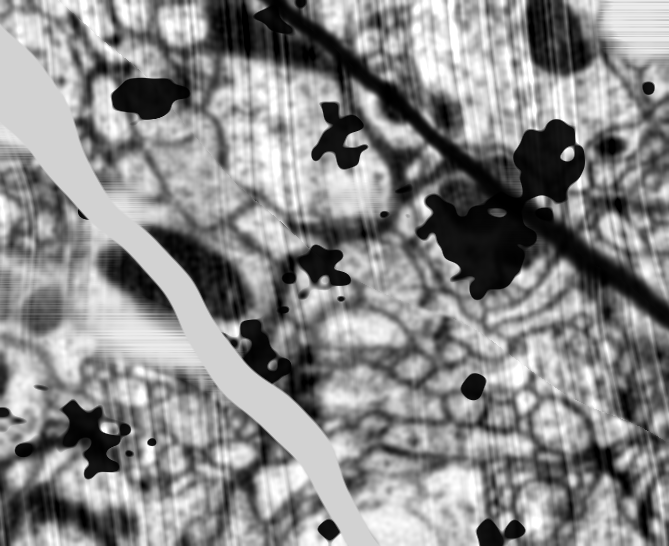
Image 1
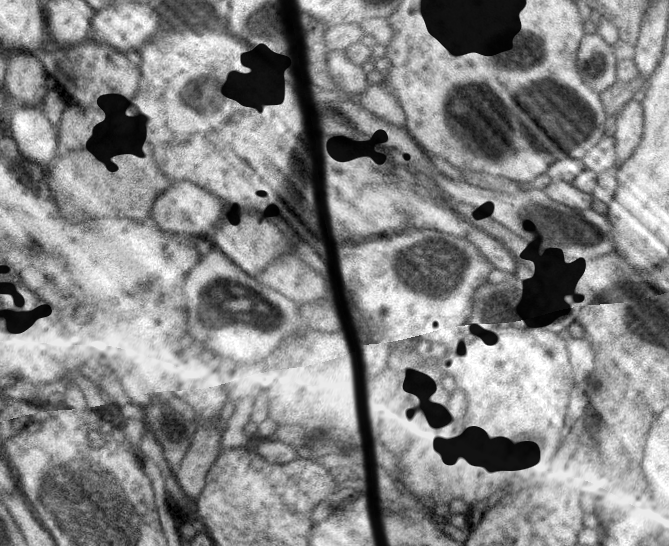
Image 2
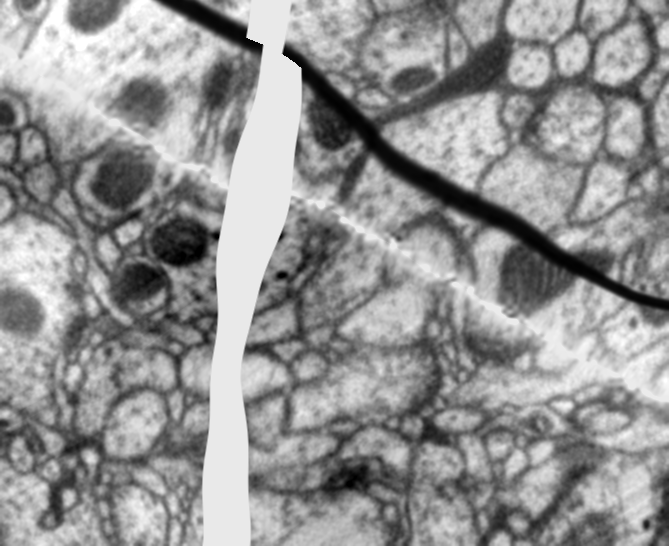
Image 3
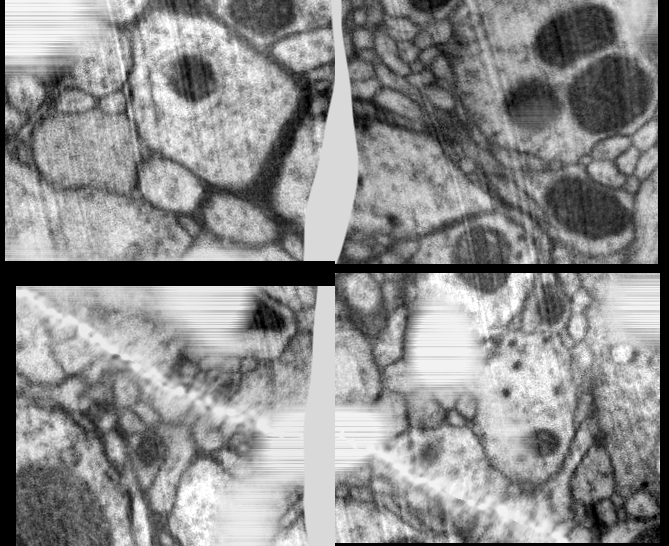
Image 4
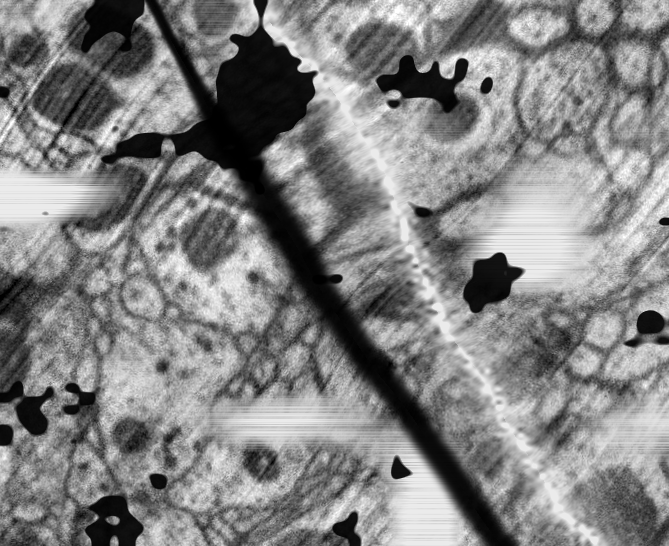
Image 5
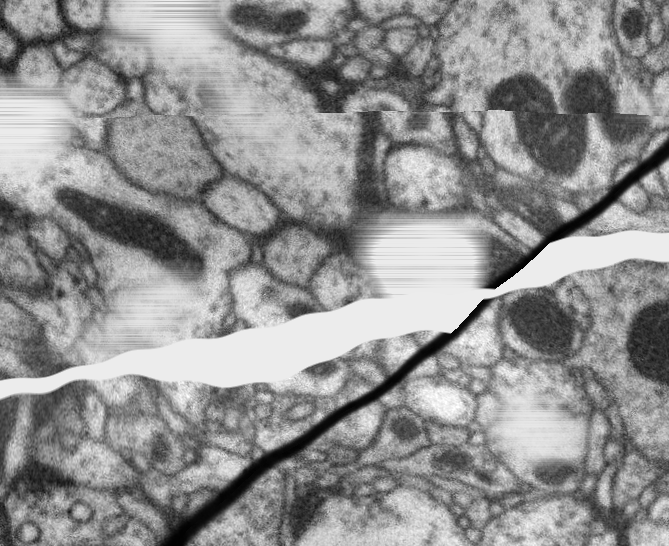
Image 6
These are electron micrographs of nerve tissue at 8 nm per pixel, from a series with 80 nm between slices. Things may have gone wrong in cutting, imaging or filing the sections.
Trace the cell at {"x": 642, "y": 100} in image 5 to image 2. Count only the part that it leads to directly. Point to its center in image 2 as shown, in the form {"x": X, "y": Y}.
{"x": 37, "y": 138}

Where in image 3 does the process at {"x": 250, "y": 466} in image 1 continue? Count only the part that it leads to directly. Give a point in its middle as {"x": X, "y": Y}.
{"x": 449, "y": 422}

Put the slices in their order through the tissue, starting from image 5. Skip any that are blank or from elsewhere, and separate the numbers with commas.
5, 4, 2, 6, 3, 1

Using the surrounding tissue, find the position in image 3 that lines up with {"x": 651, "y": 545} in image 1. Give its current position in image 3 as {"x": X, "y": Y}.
{"x": 44, "y": 539}

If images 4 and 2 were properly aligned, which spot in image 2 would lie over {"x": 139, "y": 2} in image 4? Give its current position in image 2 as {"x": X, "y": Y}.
{"x": 143, "y": 20}

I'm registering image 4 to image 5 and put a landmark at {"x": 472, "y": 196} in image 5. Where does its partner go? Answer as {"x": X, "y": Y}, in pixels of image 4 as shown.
{"x": 162, "y": 154}

